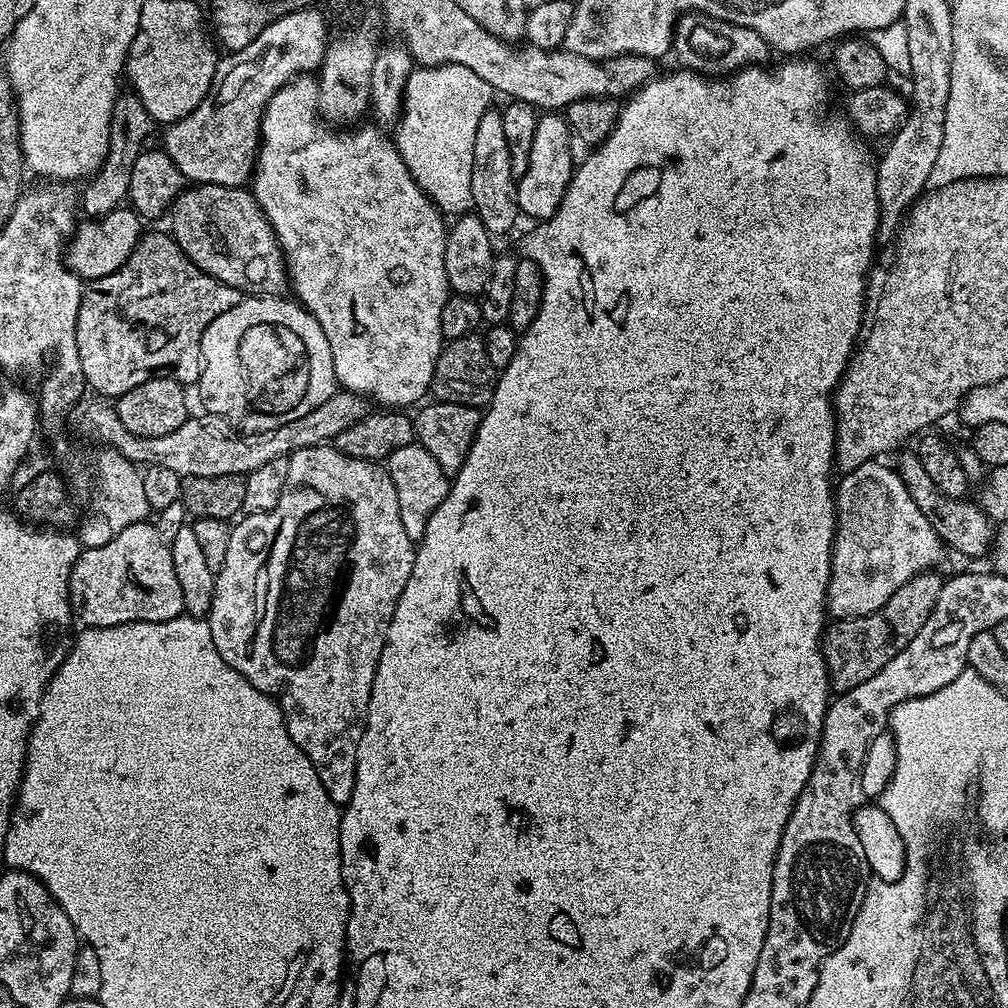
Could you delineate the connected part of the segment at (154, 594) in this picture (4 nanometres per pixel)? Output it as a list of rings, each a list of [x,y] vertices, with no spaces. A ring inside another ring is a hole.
[[[148,520],[126,526],[106,546],[83,549],[72,567],[68,593],[75,619],[89,628],[135,620],[166,622],[184,612],[182,586],[178,586],[178,574],[174,574],[172,545],[159,536],[155,523]]]

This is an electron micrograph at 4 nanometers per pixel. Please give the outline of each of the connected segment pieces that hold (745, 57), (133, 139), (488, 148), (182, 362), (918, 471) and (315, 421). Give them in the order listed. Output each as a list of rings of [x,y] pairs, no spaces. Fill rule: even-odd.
[[[686,12],[676,22],[676,31],[672,34],[671,51],[681,60],[683,67],[690,72],[698,72],[709,78],[720,78],[725,74],[731,74],[739,69],[759,65],[770,55],[768,44],[754,30],[746,26],[738,26],[734,22],[719,20],[713,16],[707,16],[701,12]]]
[[[133,91],[122,92],[117,95],[111,112],[110,138],[108,152],[103,166],[96,175],[89,179],[89,184],[80,194],[80,206],[87,217],[99,218],[107,216],[118,208],[126,199],[130,188],[130,177],[134,164],[144,150],[145,140],[154,128],[154,121],[145,106]]]
[[[489,110],[478,122],[478,134],[474,134],[474,166],[472,167],[472,207],[480,217],[482,226],[493,237],[504,236],[516,224],[516,175],[510,166],[509,146],[506,130],[502,130],[500,112]]]
[[[167,231],[152,232],[141,235],[140,241],[134,246],[132,258],[130,261],[130,269],[132,268],[132,276],[124,276],[125,274],[106,274],[97,280],[87,281],[86,287],[80,293],[80,305],[78,306],[78,322],[76,323],[76,345],[78,346],[78,362],[80,369],[84,375],[85,385],[89,389],[92,388],[97,397],[115,398],[126,394],[126,390],[134,390],[134,386],[138,386],[142,382],[152,380],[156,376],[168,376],[172,380],[177,380],[179,384],[185,386],[195,385],[200,378],[200,343],[202,342],[202,334],[206,330],[206,326],[210,322],[214,322],[214,318],[218,318],[218,314],[226,314],[226,310],[230,310],[234,306],[238,306],[238,302],[242,298],[242,293],[234,286],[223,284],[218,278],[211,277],[210,274],[204,273],[187,257],[187,255],[179,248],[173,237]]]
[[[915,451],[903,452],[899,453],[901,456],[900,464],[898,463],[902,482],[906,486],[906,490],[910,492],[910,498],[914,498],[914,502],[922,510],[922,514],[926,514],[926,522],[930,522],[930,526],[934,526],[938,538],[944,541],[948,548],[958,550],[969,558],[976,558],[983,552],[985,555],[992,547],[994,524],[980,509],[979,503],[968,504],[967,499],[955,500],[942,494],[942,490],[938,490],[938,486],[930,478],[930,474],[926,474],[920,457],[916,455]]]
[[[338,390],[326,402],[316,406],[314,410],[296,418],[291,422],[283,423],[272,431],[262,431],[253,433],[252,440],[248,442],[246,438],[238,437],[235,442],[220,440],[212,434],[204,432],[204,468],[198,468],[198,477],[221,477],[225,474],[236,474],[247,476],[267,462],[272,462],[275,458],[290,456],[299,449],[315,448],[318,445],[327,443],[343,430],[349,428],[355,421],[367,415],[367,401],[354,392]]]

